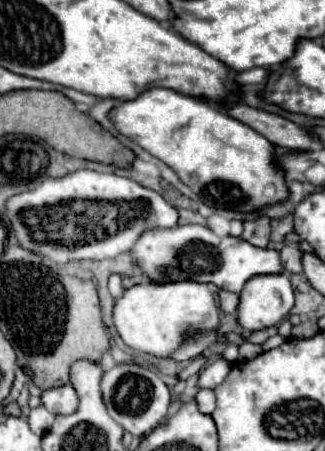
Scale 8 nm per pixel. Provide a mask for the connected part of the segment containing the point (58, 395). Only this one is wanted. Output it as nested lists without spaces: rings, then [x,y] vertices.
[[[70,383],[64,387],[42,391],[40,401],[54,415],[68,415],[68,413],[76,411],[76,391]]]

